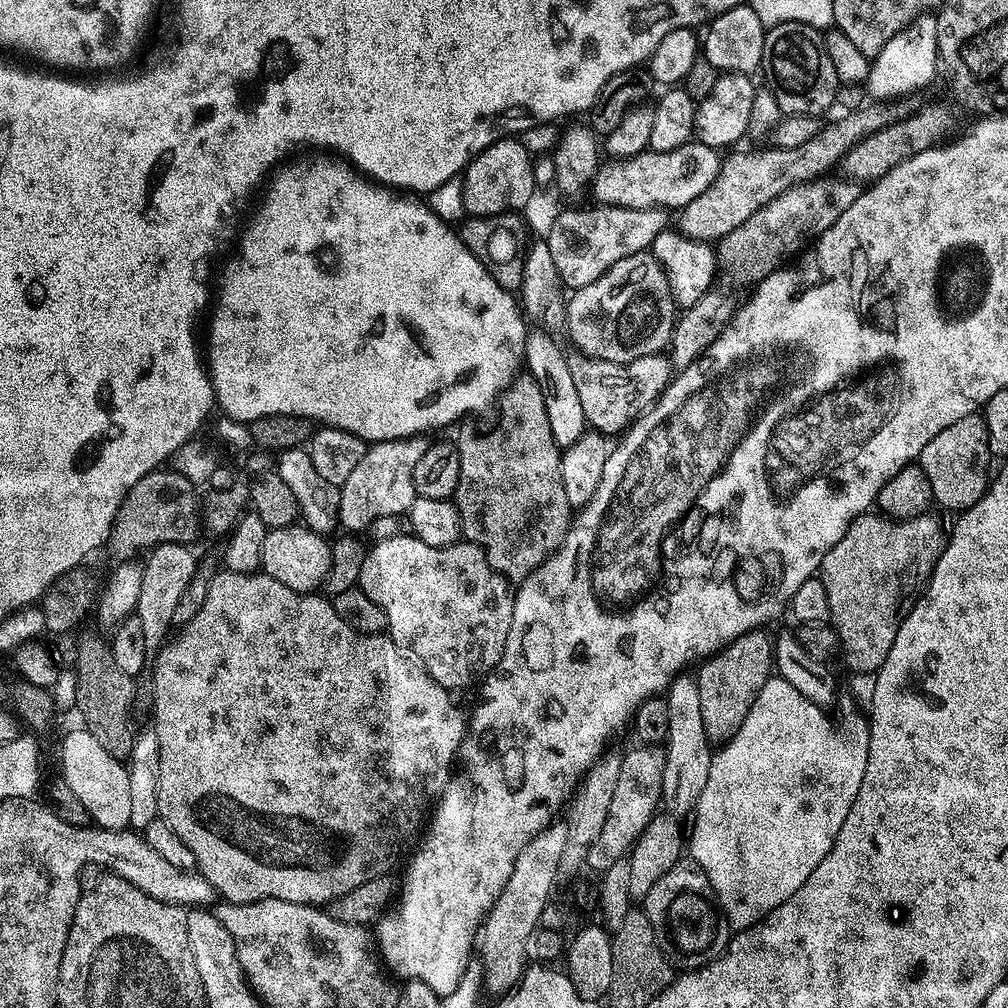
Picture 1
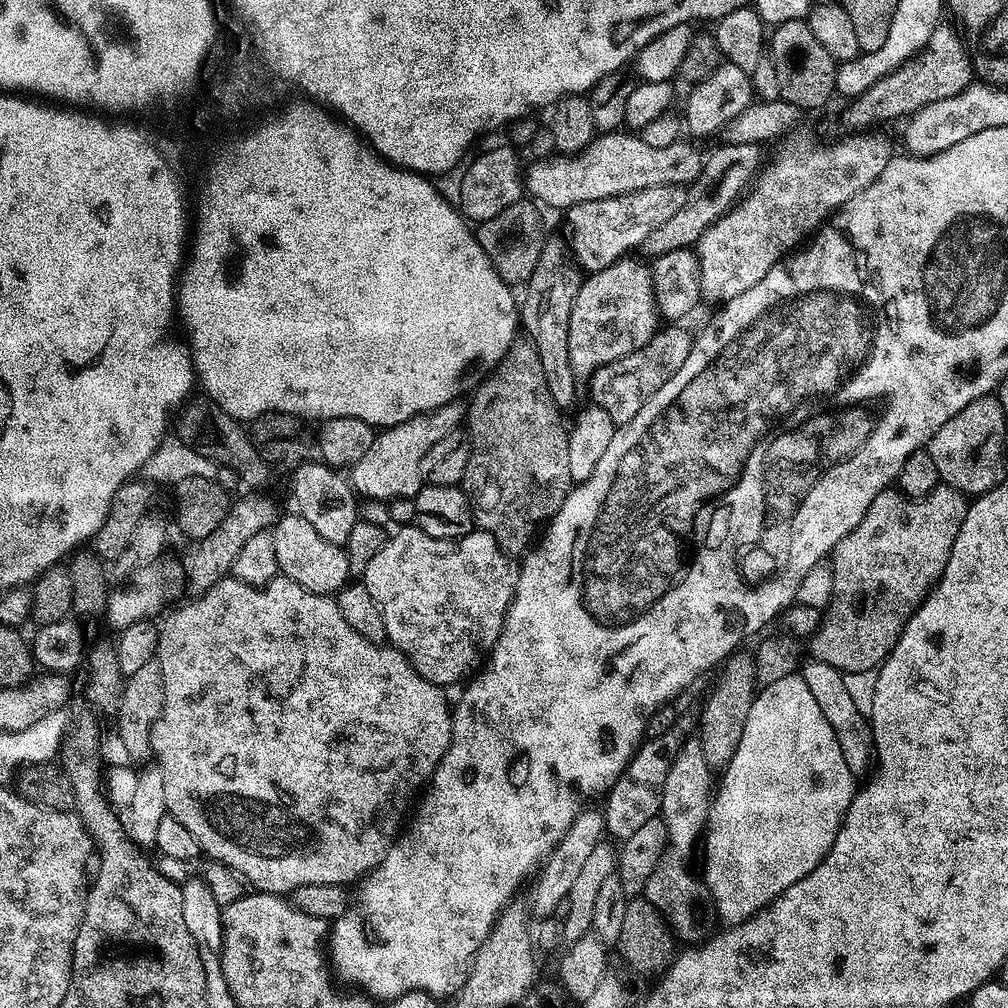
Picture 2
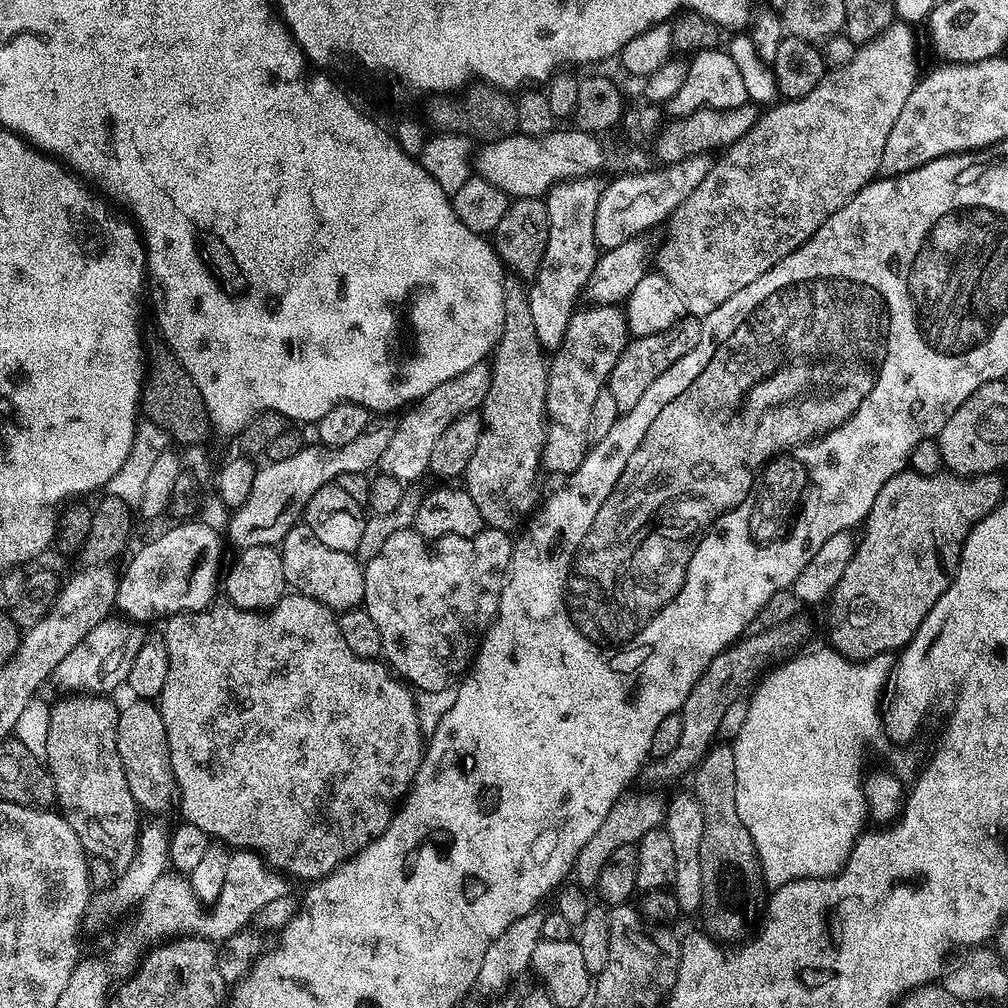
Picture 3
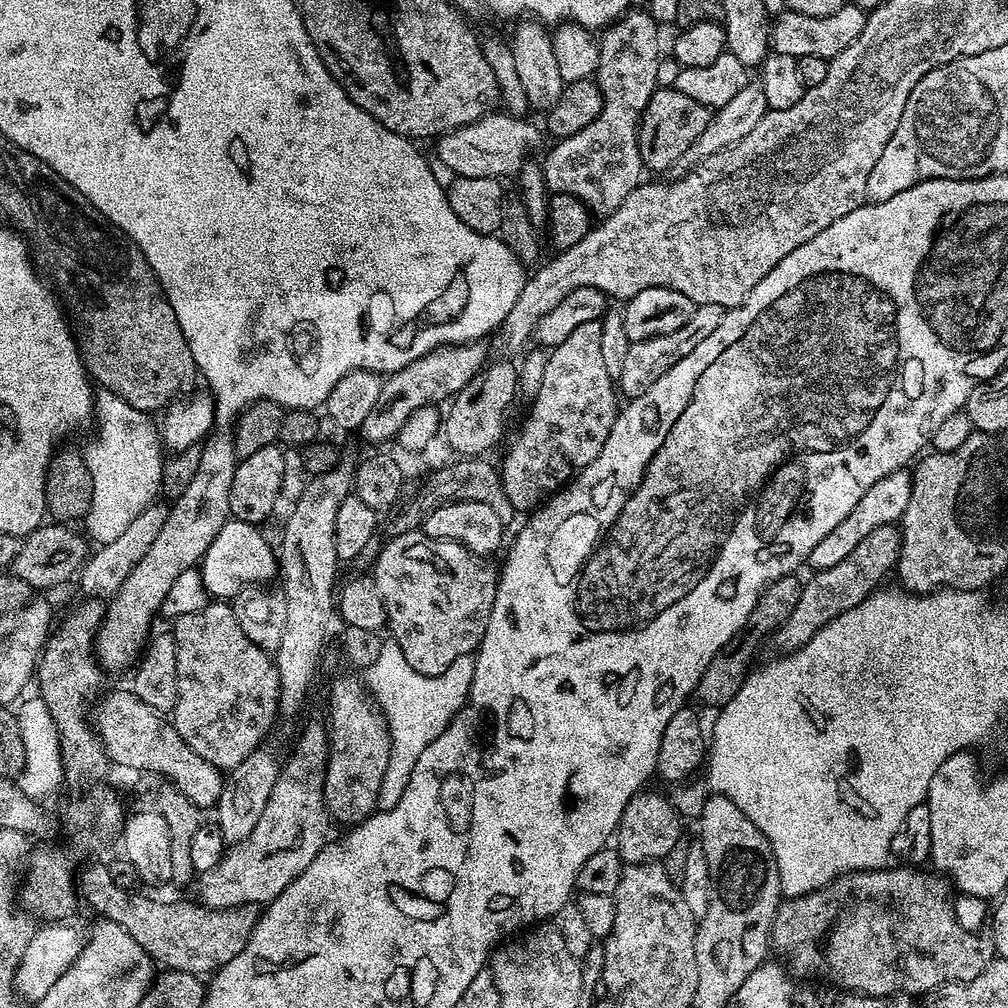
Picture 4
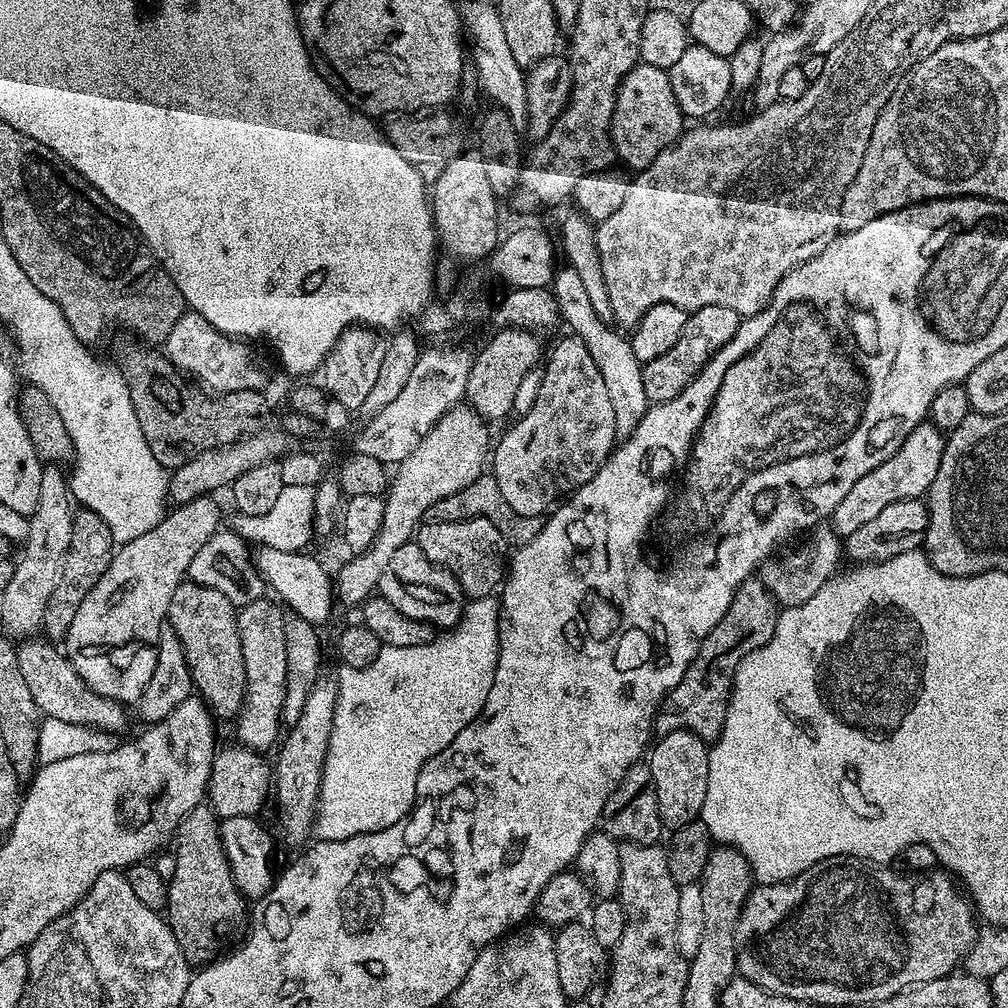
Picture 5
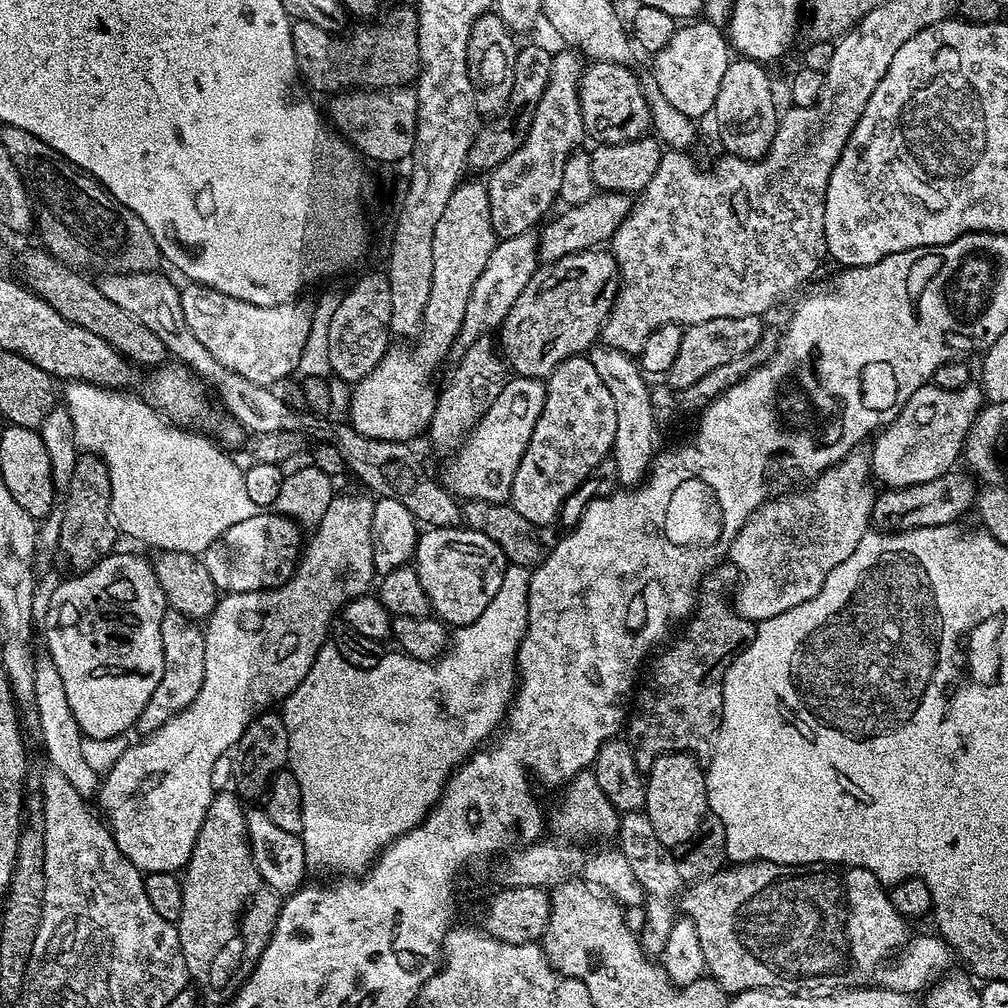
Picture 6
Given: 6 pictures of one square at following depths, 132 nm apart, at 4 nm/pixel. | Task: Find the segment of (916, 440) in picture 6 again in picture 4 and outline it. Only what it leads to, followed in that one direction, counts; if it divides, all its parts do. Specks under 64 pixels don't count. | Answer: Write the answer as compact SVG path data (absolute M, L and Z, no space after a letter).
M901 470L894 474L886 474L886 478L874 482L874 486L870 486L866 494L862 494L862 502L858 502L858 506L854 506L854 510L850 510L850 514L842 518L842 522L838 522L838 526L830 530L830 534L826 534L826 538L822 538L822 542L818 542L814 550L810 550L806 561L807 567L812 567L811 571L818 573L835 566L842 562L872 530L886 524L896 524L903 517L910 500L912 480L911 471Z

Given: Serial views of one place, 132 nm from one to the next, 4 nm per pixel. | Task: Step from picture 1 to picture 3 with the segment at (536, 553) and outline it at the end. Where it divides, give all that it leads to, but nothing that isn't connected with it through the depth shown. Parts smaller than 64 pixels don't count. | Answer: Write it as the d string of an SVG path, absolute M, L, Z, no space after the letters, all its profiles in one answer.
M508 274L504 278L502 318L502 334L494 349L496 364L494 362L491 365L492 381L482 405L484 429L478 438L478 446L474 446L474 458L470 458L464 471L462 487L470 494L470 498L474 498L474 506L478 506L478 514L482 514L487 527L511 533L512 528L519 529L537 507L536 471L541 471L544 454L544 407L549 366L545 349L541 348L538 342L538 334L534 334L534 314L530 314L528 288L525 281L516 274Z

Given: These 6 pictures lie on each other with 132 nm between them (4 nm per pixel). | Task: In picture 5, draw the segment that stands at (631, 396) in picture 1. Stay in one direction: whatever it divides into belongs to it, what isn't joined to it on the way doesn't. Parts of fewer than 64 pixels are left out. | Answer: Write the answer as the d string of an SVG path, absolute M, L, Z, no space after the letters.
M702 306L689 315L686 326L682 326L682 334L666 354L651 360L641 367L642 387L645 398L652 404L674 398L686 385L696 377L696 373L715 352L735 334L741 322L741 316L730 306Z

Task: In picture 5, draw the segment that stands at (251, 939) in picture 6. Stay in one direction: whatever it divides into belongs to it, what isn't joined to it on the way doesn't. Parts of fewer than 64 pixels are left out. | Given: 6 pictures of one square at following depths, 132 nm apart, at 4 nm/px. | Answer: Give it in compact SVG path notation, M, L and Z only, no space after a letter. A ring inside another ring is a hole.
M201 802L197 808L190 810L180 823L176 825L174 845L176 844L176 869L172 872L172 880L167 881L168 902L166 905L166 919L168 927L176 935L181 949L189 961L208 962L213 959L212 947L216 944L216 932L236 924L240 919L245 919L244 900L241 889L237 888L232 880L232 869L224 857L224 849L220 846L218 833L218 817L207 803ZM241 896L241 897L240 897ZM180 904L192 904L189 908L180 909Z

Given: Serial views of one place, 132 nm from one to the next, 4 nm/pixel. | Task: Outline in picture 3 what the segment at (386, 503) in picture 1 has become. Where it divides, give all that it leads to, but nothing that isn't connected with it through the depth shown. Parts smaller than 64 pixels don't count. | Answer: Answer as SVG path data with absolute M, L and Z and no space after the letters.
M487 361L475 363L469 370L450 378L447 382L442 382L441 386L436 386L430 394L407 409L402 414L405 414L402 420L397 421L390 444L381 456L379 462L381 471L403 482L419 481L416 479L428 472L430 453L434 450L438 438L442 436L443 430L462 414L475 411L483 405L491 381L489 363Z

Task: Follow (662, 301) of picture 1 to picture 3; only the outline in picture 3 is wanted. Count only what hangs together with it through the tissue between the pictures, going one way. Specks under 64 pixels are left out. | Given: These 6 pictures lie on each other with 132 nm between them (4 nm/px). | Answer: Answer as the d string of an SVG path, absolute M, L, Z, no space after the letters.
M610 304L588 307L592 308L585 312L573 312L570 326L566 326L566 338L562 338L560 347L555 349L553 355L556 357L551 357L548 366L542 464L552 472L576 472L588 457L590 441L594 436L594 402L598 394L605 391L608 376L614 370L614 362L618 362L630 339L627 315L619 307Z

